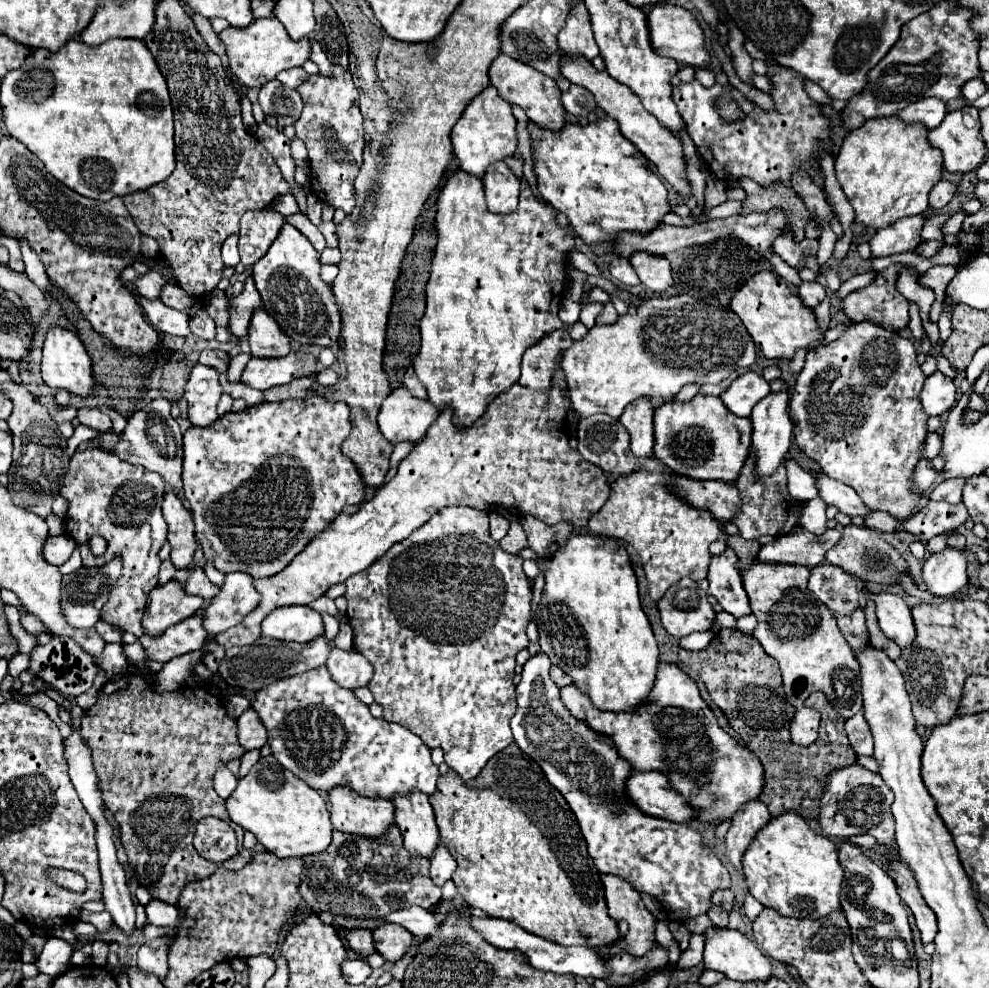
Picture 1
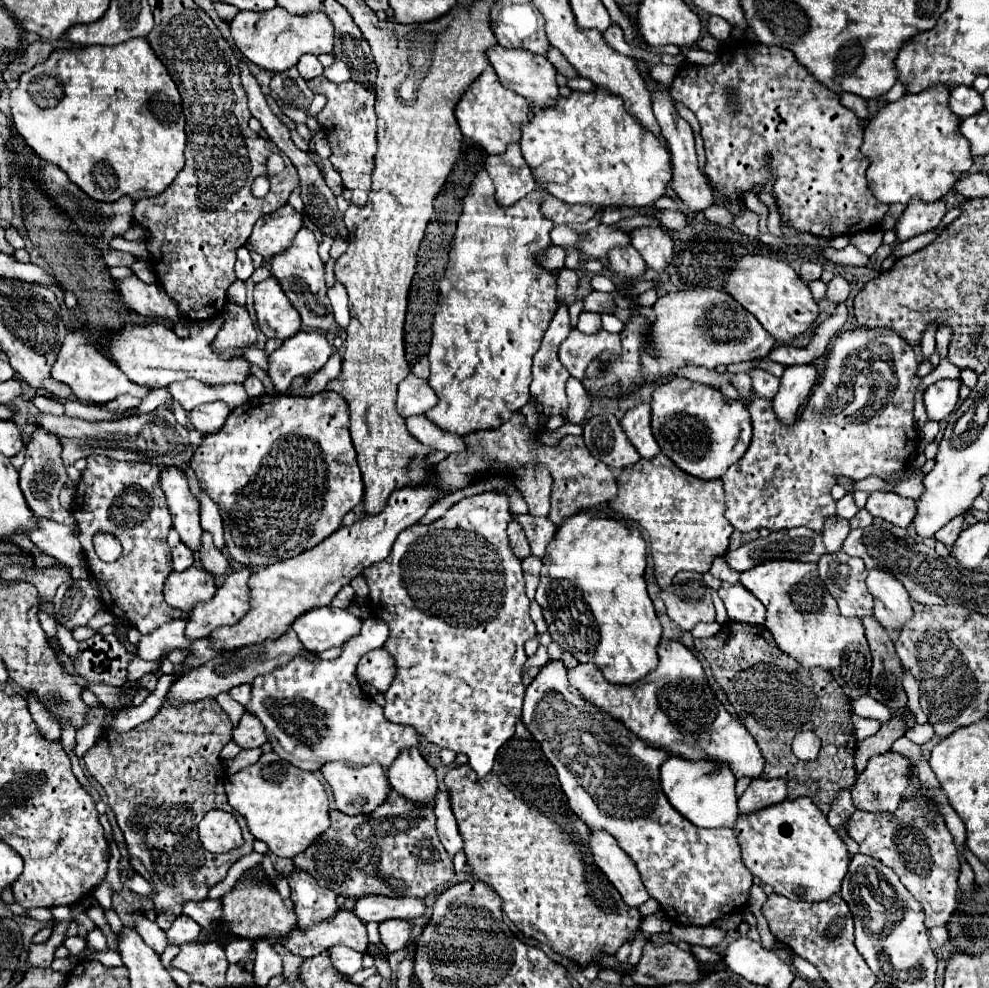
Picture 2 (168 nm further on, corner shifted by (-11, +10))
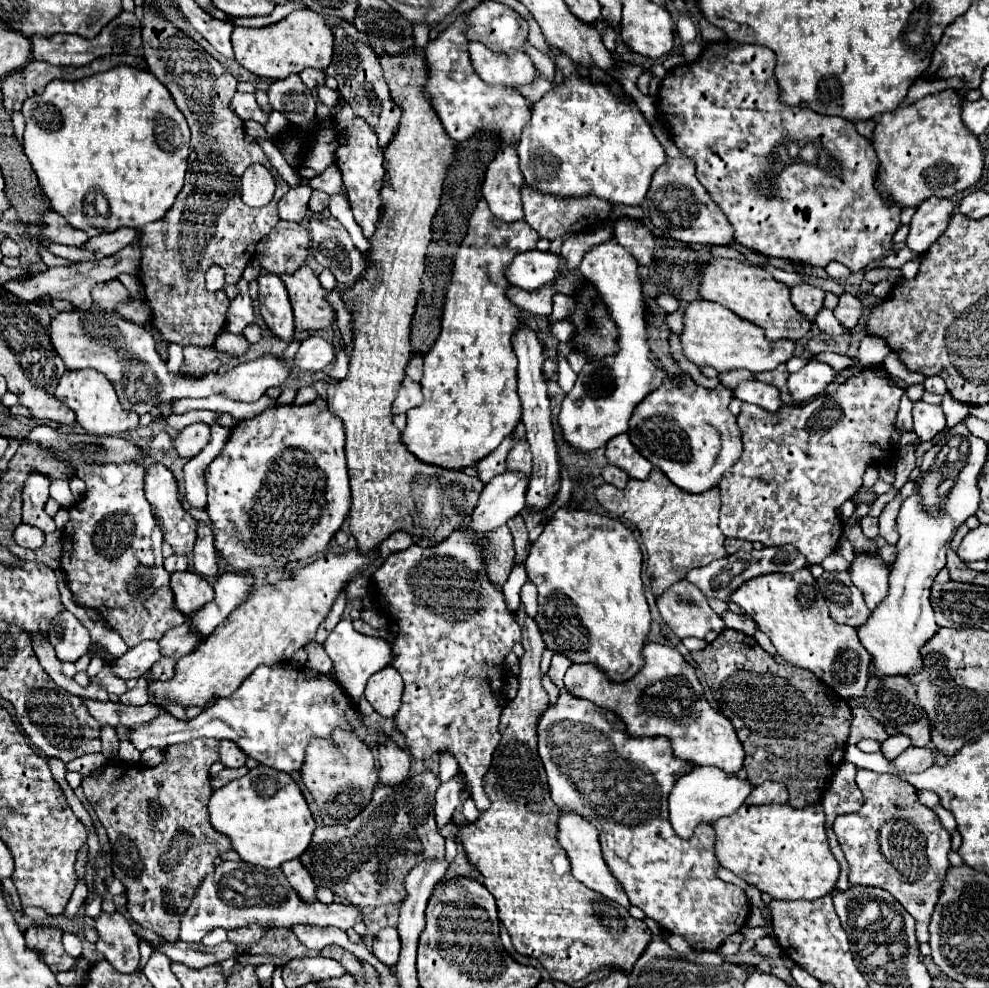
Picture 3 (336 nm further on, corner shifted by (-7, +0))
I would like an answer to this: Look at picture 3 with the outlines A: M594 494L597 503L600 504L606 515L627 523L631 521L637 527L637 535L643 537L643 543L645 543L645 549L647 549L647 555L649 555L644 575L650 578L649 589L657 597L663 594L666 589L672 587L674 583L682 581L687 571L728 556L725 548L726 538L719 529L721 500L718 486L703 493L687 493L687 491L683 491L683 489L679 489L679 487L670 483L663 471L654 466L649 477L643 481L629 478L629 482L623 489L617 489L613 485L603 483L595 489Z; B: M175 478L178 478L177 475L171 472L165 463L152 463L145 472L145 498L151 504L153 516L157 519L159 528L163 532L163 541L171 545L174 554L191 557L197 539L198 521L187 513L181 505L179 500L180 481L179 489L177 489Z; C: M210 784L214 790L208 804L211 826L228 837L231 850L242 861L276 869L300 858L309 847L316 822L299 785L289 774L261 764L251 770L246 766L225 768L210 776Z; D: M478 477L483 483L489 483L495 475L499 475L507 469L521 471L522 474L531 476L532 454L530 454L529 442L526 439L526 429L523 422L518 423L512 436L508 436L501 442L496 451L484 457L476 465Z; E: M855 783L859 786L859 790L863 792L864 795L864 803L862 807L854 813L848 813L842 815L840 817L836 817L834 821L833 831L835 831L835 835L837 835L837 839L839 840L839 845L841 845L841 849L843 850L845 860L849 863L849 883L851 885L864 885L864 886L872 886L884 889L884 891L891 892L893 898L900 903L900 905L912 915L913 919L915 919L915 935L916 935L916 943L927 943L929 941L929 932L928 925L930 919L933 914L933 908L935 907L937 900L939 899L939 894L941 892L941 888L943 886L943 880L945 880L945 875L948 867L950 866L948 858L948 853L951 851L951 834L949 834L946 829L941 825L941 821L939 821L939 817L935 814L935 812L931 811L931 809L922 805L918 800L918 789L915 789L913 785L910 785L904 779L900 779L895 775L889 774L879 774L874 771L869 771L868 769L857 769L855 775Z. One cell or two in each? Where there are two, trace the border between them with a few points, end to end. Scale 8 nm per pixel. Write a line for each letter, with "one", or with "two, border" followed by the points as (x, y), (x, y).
A: one
B: one
C: two, border (249, 769), (239, 778), (233, 779), (214, 790)
D: two, border (513, 435), (514, 441), (505, 455), (505, 466), (507, 468)
E: one

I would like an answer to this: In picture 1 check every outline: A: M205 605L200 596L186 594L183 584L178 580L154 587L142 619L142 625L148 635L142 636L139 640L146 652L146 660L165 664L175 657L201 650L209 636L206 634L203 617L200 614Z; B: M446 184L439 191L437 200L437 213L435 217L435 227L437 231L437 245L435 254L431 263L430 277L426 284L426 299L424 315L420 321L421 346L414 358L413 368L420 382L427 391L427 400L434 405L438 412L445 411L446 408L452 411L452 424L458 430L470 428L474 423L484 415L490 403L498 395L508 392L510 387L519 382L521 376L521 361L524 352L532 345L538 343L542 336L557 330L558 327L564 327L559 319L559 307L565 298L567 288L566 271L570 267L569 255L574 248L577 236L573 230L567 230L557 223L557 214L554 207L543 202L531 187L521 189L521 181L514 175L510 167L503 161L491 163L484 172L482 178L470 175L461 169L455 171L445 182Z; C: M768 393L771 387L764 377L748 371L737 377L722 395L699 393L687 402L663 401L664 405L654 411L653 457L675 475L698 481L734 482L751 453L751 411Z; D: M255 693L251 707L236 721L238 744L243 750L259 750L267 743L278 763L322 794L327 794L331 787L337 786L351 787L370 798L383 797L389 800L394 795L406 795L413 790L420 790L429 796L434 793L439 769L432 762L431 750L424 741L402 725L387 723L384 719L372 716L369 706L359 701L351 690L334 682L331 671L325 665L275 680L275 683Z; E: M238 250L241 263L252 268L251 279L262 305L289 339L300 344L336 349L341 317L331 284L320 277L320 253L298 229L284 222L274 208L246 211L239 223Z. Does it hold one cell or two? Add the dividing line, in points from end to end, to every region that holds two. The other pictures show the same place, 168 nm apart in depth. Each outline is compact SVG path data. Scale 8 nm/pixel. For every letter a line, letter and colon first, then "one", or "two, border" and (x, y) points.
A: two, border (199, 613), (170, 625), (156, 636), (148, 635)
B: two, border (481, 178), (486, 205), (492, 212), (510, 213), (517, 206), (521, 189)
C: two, border (718, 396), (731, 412), (749, 419)
D: two, border (252, 707), (252, 710), (257, 715), (257, 719), (266, 731), (267, 742)
E: two, border (285, 223), (266, 252), (250, 267)

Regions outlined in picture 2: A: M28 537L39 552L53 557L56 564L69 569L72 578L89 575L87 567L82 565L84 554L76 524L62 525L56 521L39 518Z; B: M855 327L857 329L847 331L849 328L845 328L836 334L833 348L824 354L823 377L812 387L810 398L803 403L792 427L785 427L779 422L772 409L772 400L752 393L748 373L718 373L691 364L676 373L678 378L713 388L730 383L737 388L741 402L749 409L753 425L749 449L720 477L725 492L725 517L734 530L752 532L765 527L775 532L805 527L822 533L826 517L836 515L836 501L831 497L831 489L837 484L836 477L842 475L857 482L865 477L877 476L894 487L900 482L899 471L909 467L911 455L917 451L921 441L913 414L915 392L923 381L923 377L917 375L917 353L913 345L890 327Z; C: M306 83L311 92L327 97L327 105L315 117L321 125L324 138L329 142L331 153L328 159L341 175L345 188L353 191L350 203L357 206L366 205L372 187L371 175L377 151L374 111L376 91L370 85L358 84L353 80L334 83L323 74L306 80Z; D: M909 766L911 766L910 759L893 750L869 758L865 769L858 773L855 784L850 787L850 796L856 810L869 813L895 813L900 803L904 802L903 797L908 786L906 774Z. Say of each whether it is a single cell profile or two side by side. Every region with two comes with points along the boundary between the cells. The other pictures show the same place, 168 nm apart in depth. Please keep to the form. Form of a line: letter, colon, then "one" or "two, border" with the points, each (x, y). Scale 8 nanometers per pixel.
A: one
B: one
C: one
D: one

